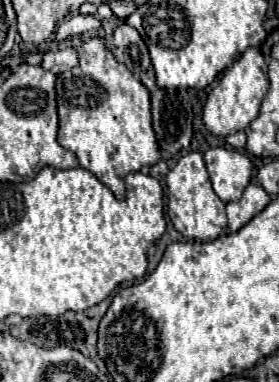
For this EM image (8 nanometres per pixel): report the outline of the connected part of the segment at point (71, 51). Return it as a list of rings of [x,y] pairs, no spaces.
[[[61,48],[55,52],[45,52],[41,68],[49,70],[53,74],[61,74],[61,72],[67,72],[69,68],[73,68],[73,64],[77,64],[77,50],[75,48]]]

